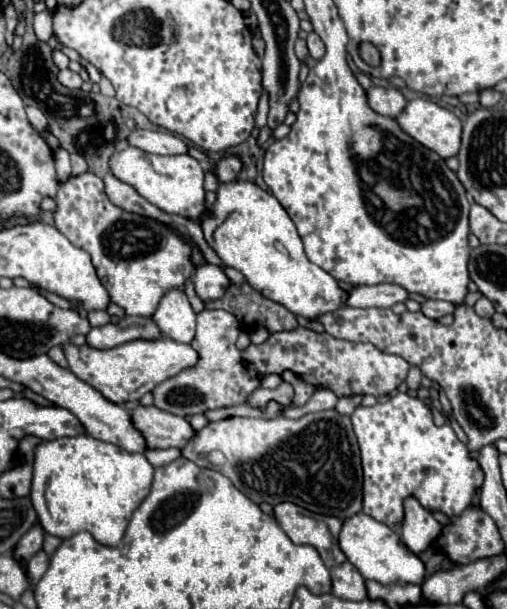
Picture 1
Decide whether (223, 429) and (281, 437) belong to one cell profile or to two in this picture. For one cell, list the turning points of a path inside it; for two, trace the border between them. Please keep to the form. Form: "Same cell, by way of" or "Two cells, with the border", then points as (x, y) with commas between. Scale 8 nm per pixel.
Same cell, by way of (256, 435), (267, 444)

